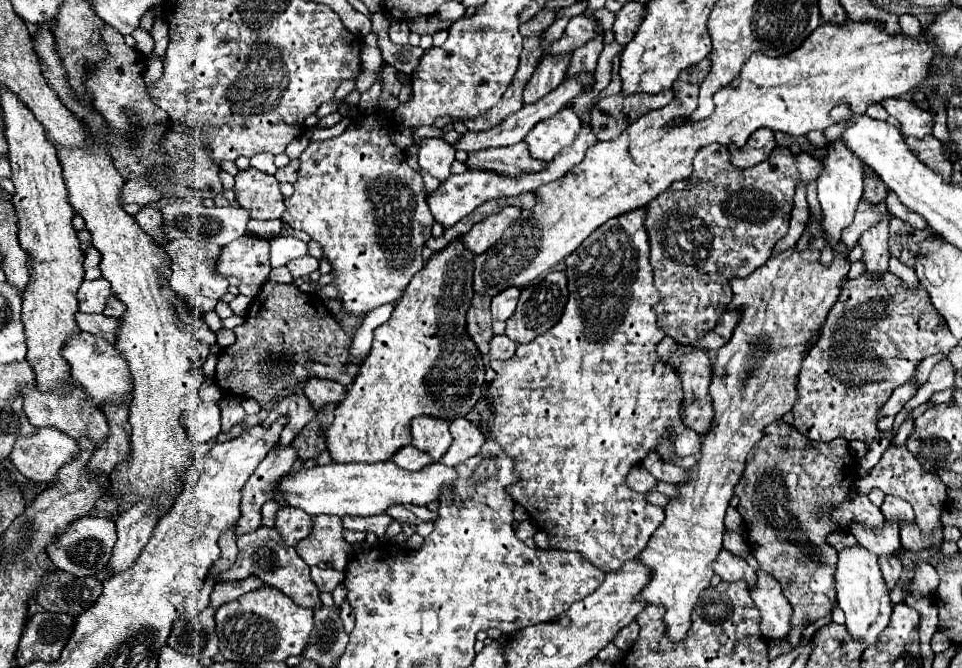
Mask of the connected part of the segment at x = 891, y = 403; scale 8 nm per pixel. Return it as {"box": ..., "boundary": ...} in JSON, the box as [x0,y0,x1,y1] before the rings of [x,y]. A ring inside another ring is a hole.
{"box":[879,375,917,419],"boundary":[[[913,375],[909,383],[905,383],[899,389],[893,391],[893,395],[887,401],[887,405],[883,405],[883,409],[879,411],[879,419],[881,417],[895,417],[899,413],[899,409],[915,395],[915,391],[917,391],[917,387],[915,387],[915,375]]]}

